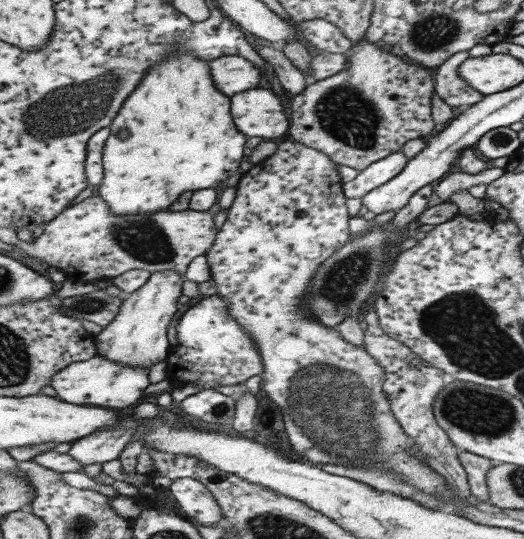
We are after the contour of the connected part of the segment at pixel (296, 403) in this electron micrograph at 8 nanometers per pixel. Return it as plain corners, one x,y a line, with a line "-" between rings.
285,138
277,153
243,174
237,184
237,197
227,211
215,245
206,255
213,280
219,286
217,294
229,302
229,313
244,325
260,349
265,364
262,389
269,399
281,405
288,438
303,461
317,466
379,466
384,471
397,472
410,485
430,495
440,495
444,510
452,513
456,509
456,499
448,489
448,482
441,473
406,450
411,449
413,441
389,403
383,401
385,395
381,385
385,367
381,361
369,353
365,344
353,345
338,328
327,327
313,319
307,314
307,303
303,305
305,299
301,297
311,290
309,286
313,284
313,277
321,269
321,264
353,238
349,219
351,215
347,209
340,165
319,149

